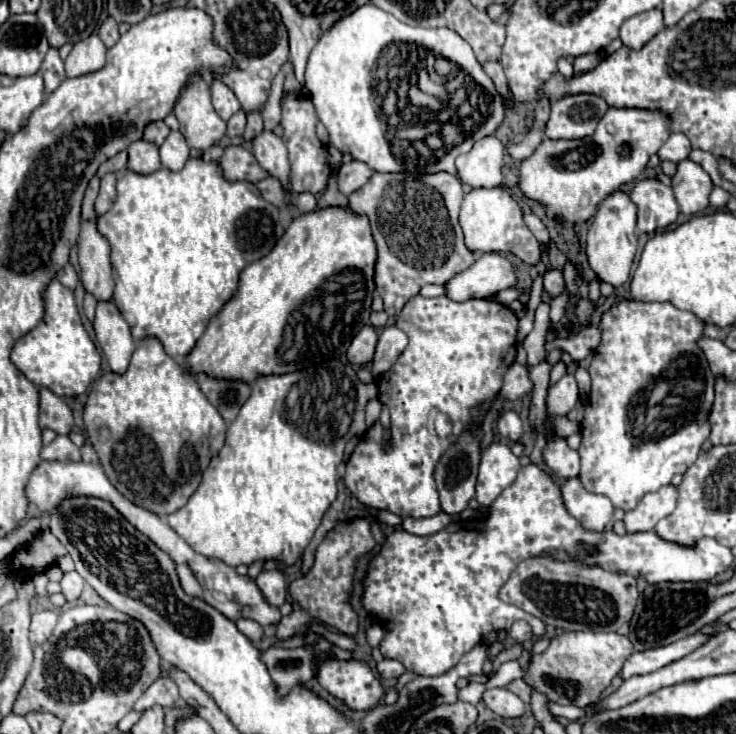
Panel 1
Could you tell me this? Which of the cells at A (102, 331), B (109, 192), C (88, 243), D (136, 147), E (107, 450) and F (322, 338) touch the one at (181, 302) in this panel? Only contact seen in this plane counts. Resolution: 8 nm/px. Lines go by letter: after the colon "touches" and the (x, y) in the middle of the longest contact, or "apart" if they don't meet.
A: touches (125, 319)
B: touches (114, 199)
C: touches (109, 256)
D: touches (143, 173)
E: touches (162, 346)
F: touches (235, 290)

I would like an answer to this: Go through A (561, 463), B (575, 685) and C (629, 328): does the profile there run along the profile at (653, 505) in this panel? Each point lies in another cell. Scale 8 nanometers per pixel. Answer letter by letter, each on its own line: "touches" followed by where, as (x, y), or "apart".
A: apart
B: apart
C: touches (644, 495)

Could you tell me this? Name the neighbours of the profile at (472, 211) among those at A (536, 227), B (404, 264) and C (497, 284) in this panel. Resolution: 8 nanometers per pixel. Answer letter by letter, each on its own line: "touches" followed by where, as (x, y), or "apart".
A: touches (531, 231)
B: touches (462, 229)
C: touches (490, 252)

